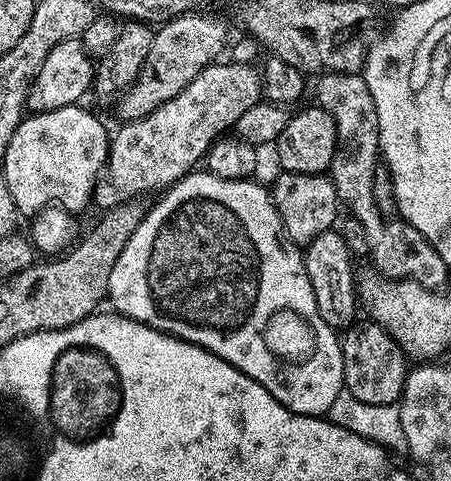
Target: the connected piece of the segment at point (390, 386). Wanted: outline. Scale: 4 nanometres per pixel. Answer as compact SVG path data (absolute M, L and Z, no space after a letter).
M371 319L361 320L354 320L340 338L344 392L355 395L355 399L363 399L363 403L397 405L405 386L407 372L405 352L397 346L397 340L386 329L379 327Z

